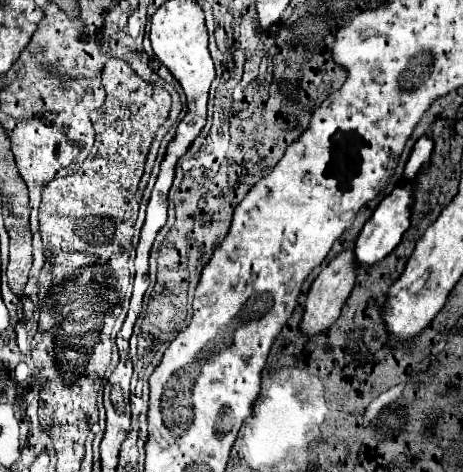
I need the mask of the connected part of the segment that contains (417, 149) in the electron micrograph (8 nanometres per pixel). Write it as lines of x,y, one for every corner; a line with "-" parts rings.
420,137
410,153
410,159
418,159
420,161
420,167
426,165
430,161
430,153
432,153
432,147
434,143
428,139
428,137

